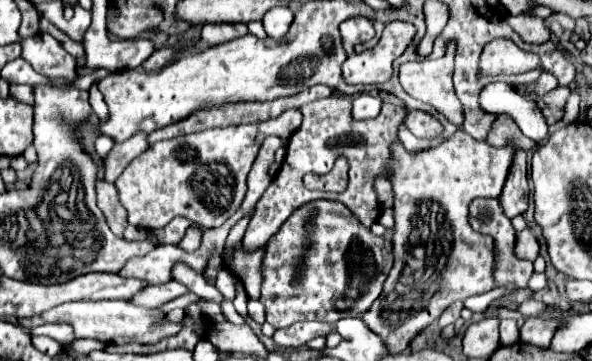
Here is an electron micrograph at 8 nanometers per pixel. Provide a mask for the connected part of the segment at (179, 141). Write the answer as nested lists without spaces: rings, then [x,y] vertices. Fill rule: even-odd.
[[[288,109],[278,118],[260,123],[206,129],[156,141],[142,157],[134,159],[126,167],[126,173],[122,173],[114,183],[120,203],[128,211],[128,223],[146,229],[160,229],[176,215],[184,215],[196,225],[208,229],[220,227],[238,211],[246,195],[246,175],[266,139],[265,127],[281,127],[281,138],[288,139],[300,123],[300,109]]]

